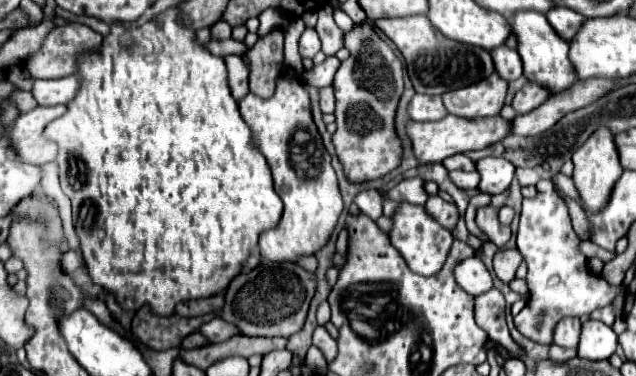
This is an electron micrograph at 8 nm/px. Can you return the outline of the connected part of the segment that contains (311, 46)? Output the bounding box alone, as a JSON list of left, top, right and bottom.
[300,29,320,59]

